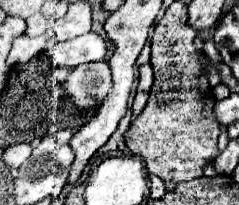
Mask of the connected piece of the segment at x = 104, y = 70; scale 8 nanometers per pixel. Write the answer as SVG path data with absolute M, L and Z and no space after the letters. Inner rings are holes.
M107 60L77 66L63 82L63 90L77 108L79 116L95 114L103 100L111 94L111 68Z

